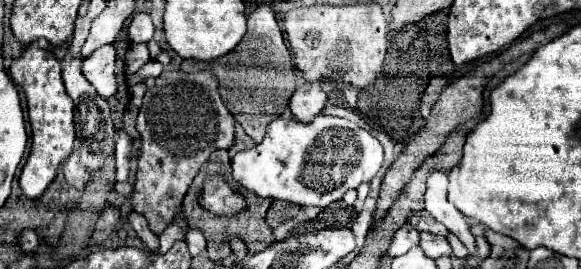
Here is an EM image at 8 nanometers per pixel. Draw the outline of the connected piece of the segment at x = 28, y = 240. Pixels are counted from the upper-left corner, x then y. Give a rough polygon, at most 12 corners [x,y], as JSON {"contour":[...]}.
{"contour":[[24,229],[20,235],[20,247],[32,253],[38,241],[36,231]]}

